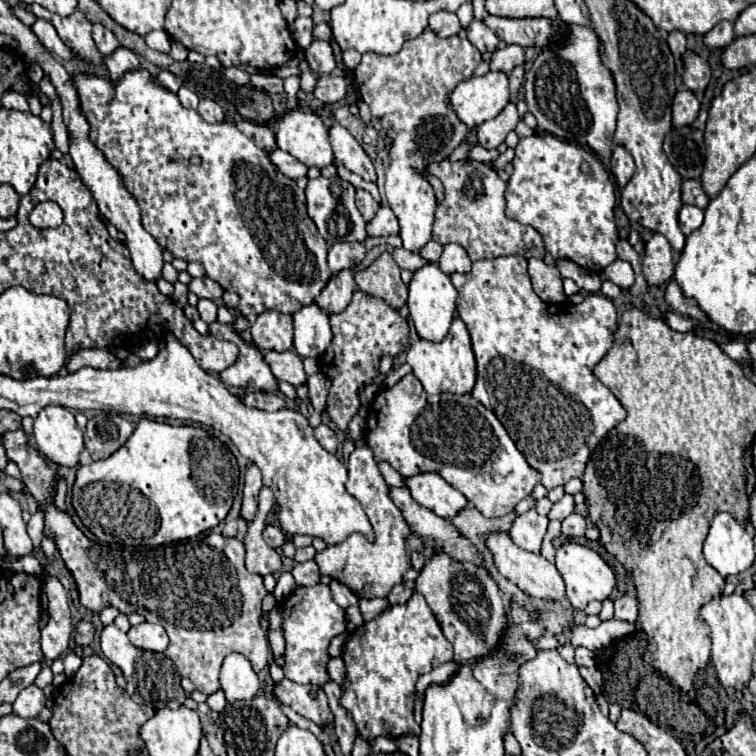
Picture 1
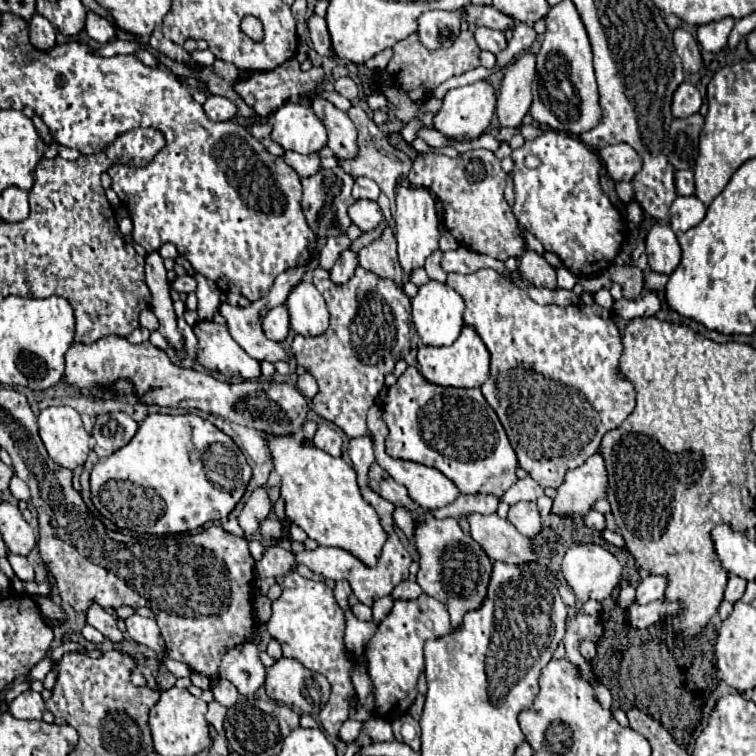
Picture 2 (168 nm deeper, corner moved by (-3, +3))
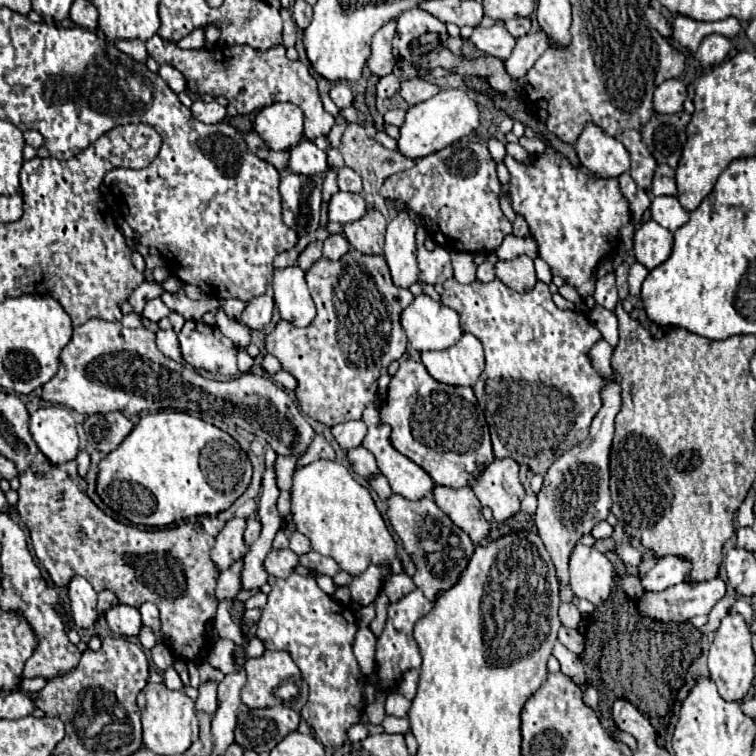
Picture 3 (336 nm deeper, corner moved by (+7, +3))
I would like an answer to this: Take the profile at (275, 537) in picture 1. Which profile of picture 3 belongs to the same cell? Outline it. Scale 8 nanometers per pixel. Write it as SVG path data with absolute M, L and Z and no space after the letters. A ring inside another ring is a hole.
M250 515L250 517L248 517L248 527L246 527L246 531L244 531L244 541L246 541L246 545L252 545L252 543L260 537L260 531L262 531L260 519L258 519L256 515Z

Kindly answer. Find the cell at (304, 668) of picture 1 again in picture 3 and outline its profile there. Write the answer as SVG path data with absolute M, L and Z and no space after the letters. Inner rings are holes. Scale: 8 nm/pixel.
M290 573L286 579L268 577L272 591L262 615L256 623L256 637L268 651L288 651L300 667L302 677L310 685L308 705L300 711L302 719L314 729L314 735L324 747L340 747L346 741L346 731L362 715L362 685L364 677L352 653L354 633L358 629L352 609L342 607L326 595L314 577Z

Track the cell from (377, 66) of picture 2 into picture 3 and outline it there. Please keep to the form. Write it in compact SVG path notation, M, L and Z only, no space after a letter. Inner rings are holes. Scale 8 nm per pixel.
M396 21L386 23L372 39L372 55L368 59L368 69L370 73L384 77L390 75L396 63L396 57L392 55L392 39L396 33Z

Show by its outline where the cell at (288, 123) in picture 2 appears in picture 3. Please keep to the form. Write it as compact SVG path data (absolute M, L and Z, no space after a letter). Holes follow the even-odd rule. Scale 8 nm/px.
M272 103L254 119L254 131L274 151L288 151L304 139L304 113L292 103Z

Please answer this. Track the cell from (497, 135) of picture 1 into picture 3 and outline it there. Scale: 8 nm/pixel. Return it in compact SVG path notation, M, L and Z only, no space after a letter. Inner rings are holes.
M542 31L520 37L516 41L512 55L504 61L506 73L514 79L522 79L546 49L548 49L548 39Z

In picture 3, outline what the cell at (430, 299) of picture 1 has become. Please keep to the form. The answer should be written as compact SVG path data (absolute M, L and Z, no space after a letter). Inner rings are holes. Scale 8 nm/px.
M426 293L416 295L402 311L402 327L416 351L450 347L462 335L458 313Z

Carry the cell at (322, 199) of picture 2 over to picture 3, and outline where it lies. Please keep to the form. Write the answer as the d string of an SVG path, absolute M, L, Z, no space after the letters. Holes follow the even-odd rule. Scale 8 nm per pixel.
M284 173L280 181L284 223L292 227L298 237L304 237L318 229L320 203L322 203L324 175L296 175Z

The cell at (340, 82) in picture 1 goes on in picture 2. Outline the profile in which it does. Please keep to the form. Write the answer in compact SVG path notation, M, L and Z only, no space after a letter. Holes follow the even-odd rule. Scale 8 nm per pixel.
M350 77L338 79L338 81L334 83L334 87L336 87L336 91L338 91L342 97L346 97L346 99L350 99L350 101L354 101L354 99L358 97L358 85L356 85Z

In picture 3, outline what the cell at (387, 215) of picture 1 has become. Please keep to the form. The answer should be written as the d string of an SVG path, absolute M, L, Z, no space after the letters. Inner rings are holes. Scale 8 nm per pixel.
M338 191L330 199L330 205L328 205L330 221L342 223L342 225L348 225L348 223L354 223L354 221L362 219L366 215L366 211L368 211L366 203L364 203L362 195L358 195L358 193L342 193L342 191Z

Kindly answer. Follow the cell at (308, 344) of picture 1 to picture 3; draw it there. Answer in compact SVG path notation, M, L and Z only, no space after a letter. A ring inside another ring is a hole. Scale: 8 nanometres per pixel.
M286 267L274 271L274 303L284 321L294 327L308 327L316 317L316 307L304 281L300 267Z

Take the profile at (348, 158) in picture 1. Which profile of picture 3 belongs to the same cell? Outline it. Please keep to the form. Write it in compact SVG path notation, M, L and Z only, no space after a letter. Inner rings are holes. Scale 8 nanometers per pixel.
M158 35L146 41L146 51L150 57L156 59L156 63L170 63L178 71L184 73L188 81L188 89L192 93L210 93L214 97L222 95L226 97L240 115L248 115L252 111L264 109L272 105L274 101L290 101L298 105L304 111L304 135L314 141L314 137L326 135L332 131L336 119L330 115L318 97L316 79L300 61L290 61L286 57L286 49L274 47L272 51L252 51L252 47L220 47L214 45L212 51L204 49L178 49L176 43L164 41Z

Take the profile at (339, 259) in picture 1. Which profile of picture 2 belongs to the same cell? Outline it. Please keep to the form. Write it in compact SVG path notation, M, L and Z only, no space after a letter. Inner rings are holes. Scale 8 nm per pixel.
M338 235L338 237L330 237L328 239L328 243L322 247L322 251L320 251L320 257L318 257L318 265L322 267L322 269L330 269L334 263L336 263L336 259L338 259L338 255L344 251L344 249L348 249L350 247L350 239L346 237L346 235Z

